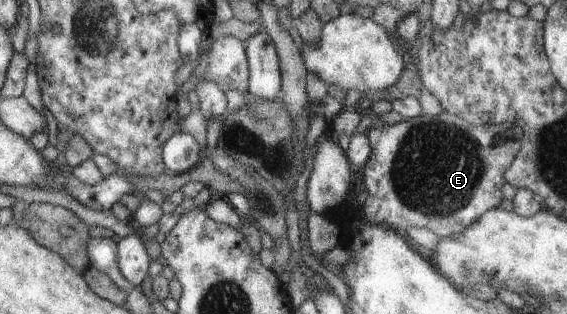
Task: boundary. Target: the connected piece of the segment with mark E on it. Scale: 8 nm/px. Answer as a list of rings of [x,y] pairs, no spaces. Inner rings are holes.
[[[441,112],[435,116],[420,114],[412,119],[387,126],[381,124],[366,131],[370,144],[370,158],[364,164],[364,183],[368,192],[366,204],[362,207],[362,220],[370,224],[383,224],[396,228],[398,233],[410,227],[424,227],[436,237],[456,236],[464,232],[468,224],[478,220],[484,212],[498,208],[503,196],[501,188],[506,168],[521,150],[521,140],[500,140],[495,134],[496,124],[468,124],[460,116]]]

